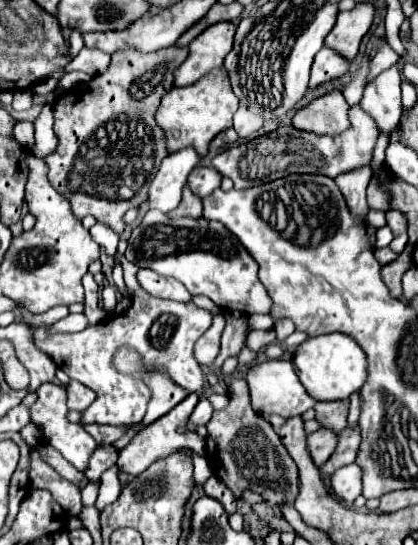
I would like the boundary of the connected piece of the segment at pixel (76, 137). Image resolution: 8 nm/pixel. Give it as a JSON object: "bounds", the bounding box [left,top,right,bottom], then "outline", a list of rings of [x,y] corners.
{"bounds":[46,45,188,233],"outline":[[[176,45],[152,53],[142,53],[132,47],[120,49],[112,55],[110,67],[105,73],[72,87],[54,101],[54,133],[58,137],[58,147],[50,157],[46,157],[50,167],[48,179],[56,191],[72,201],[72,211],[78,219],[84,215],[94,215],[98,221],[108,223],[116,233],[122,233],[126,227],[124,213],[148,199],[150,183],[160,169],[162,159],[168,155],[166,133],[156,123],[154,115],[162,95],[174,85],[174,71],[186,57],[188,47]]]}

